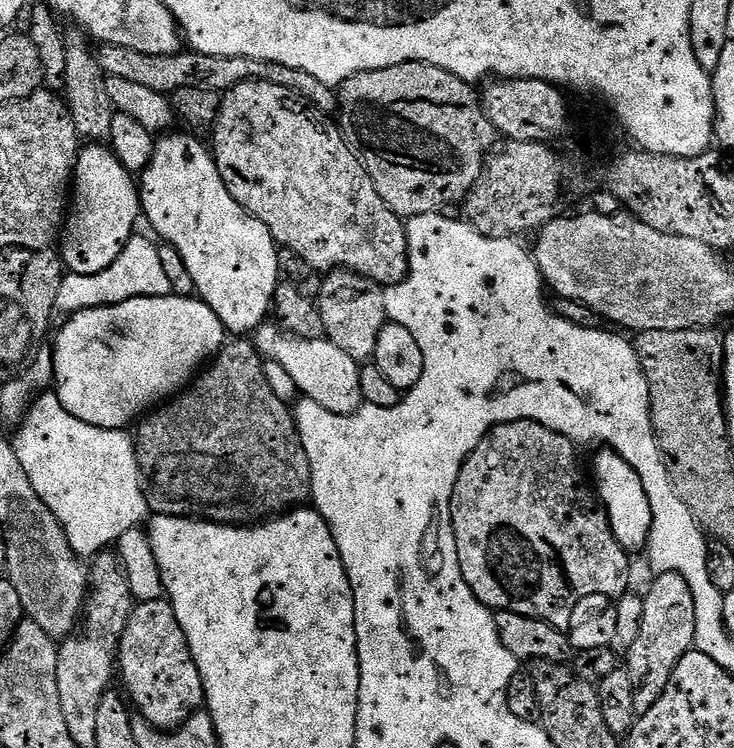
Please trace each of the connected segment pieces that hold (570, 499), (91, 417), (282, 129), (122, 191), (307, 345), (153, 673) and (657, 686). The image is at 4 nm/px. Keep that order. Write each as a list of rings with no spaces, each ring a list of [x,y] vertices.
[[[533,420],[506,422],[485,436],[458,474],[452,525],[462,574],[474,595],[497,613],[522,614],[568,630],[581,607],[580,600],[587,596],[619,598],[629,591],[629,553],[616,537],[589,477],[584,477],[576,448],[577,441]]]
[[[175,294],[170,296],[139,296],[138,298],[130,298],[121,304],[107,304],[101,308],[87,308],[86,310],[75,313],[69,320],[72,321],[65,326],[64,333],[56,340],[56,348],[60,351],[61,384],[60,388],[58,387],[58,395],[60,401],[79,420],[86,422],[90,426],[98,426],[99,428],[104,424],[118,424],[122,430],[127,429],[131,420],[137,419],[136,421],[139,421],[149,410],[155,409],[157,406],[173,399],[173,397],[191,385],[201,369],[215,357],[216,353],[226,343],[226,329],[218,314],[214,312],[206,301],[193,298],[192,296],[178,296]]]
[[[261,80],[242,82],[238,86],[228,89],[223,97],[216,123],[210,132],[210,135],[212,135],[210,148],[215,155],[218,170],[237,202],[247,212],[257,216],[271,230],[272,237],[276,240],[277,245],[283,246],[285,249],[288,247],[294,255],[301,256],[309,264],[309,269],[321,274],[327,274],[333,270],[351,270],[360,273],[362,276],[369,276],[371,280],[375,280],[381,286],[396,284],[404,279],[409,271],[408,230],[405,221],[384,201],[379,186],[377,186],[371,172],[368,170],[367,163],[359,155],[356,157],[352,153],[352,148],[344,141],[339,126],[328,115],[329,113],[320,105],[313,104],[307,96],[294,91],[293,88],[274,86],[274,82],[262,82]]]
[[[100,142],[81,147],[74,177],[74,207],[62,233],[65,269],[83,276],[106,270],[132,239],[139,220],[142,220],[142,192],[137,177],[111,147]]]
[[[265,322],[256,329],[254,343],[265,361],[277,364],[296,379],[303,395],[321,404],[323,408],[338,414],[350,415],[364,407],[366,399],[360,381],[361,365],[346,350],[339,348],[333,340],[307,340],[304,334],[288,331],[279,323]]]
[[[171,599],[137,603],[130,621],[131,636],[132,652],[136,655],[136,680],[140,683],[140,704],[157,729],[175,730],[205,707],[206,691],[204,675]]]
[[[662,572],[655,578],[652,589],[644,596],[644,626],[640,637],[626,652],[627,667],[638,678],[636,706],[641,713],[649,712],[654,702],[662,698],[678,662],[693,651],[696,642],[694,594],[687,578],[677,572]]]

